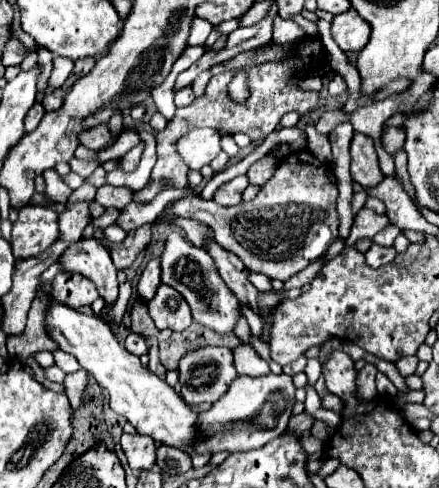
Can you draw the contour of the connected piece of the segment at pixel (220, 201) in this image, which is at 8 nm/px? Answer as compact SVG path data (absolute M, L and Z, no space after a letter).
M239 175L227 183L223 183L215 195L213 195L213 201L217 201L217 205L223 205L223 207L233 207L237 203L241 203L241 195L247 187L247 175Z

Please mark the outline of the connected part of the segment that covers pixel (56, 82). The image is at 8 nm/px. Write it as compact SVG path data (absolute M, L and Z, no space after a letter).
M55 57L53 59L53 73L51 73L51 79L49 79L49 89L47 89L47 93L39 93L37 101L41 101L51 91L59 89L65 83L65 79L69 77L69 73L73 71L73 65L75 65L75 61L69 61L67 57Z

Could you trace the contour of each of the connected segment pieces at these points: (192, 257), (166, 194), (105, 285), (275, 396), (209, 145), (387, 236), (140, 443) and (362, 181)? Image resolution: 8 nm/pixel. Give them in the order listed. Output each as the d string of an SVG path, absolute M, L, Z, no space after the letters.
M171 233L165 241L165 249L159 259L161 259L161 281L183 295L183 299L191 307L193 319L199 325L209 327L217 333L233 331L239 319L239 301L221 281L217 267L205 249L199 249L193 243L185 241L185 237L179 237L179 233Z
M189 187L183 189L165 189L148 204L131 202L121 210L117 224L126 232L133 231L144 224L153 223L164 208L182 198L194 195Z
M93 237L77 241L61 255L59 261L63 265L63 271L81 273L91 279L99 295L105 299L105 307L111 307L117 301L117 269L101 241L95 241Z
M239 375L233 385L229 385L225 397L221 397L209 411L199 415L201 441L195 445L199 453L219 453L219 451L251 451L263 447L267 441L279 437L289 423L295 405L295 385L291 375L261 375L249 377Z
M193 129L177 141L177 149L185 163L197 171L203 165L209 165L223 151L221 137L215 129Z
M387 225L385 229L381 229L381 231L373 237L373 241L379 243L379 245L389 247L389 245L393 245L393 241L395 241L395 237L397 237L399 233L401 233L399 227L395 227L395 225Z
M123 433L121 447L129 459L131 469L151 469L155 465L155 441L147 435Z
M355 133L351 141L351 177L361 187L375 187L383 181L373 139L363 133Z

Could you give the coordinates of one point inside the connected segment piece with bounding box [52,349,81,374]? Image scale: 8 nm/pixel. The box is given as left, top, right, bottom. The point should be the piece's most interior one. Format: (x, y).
(68, 363)

